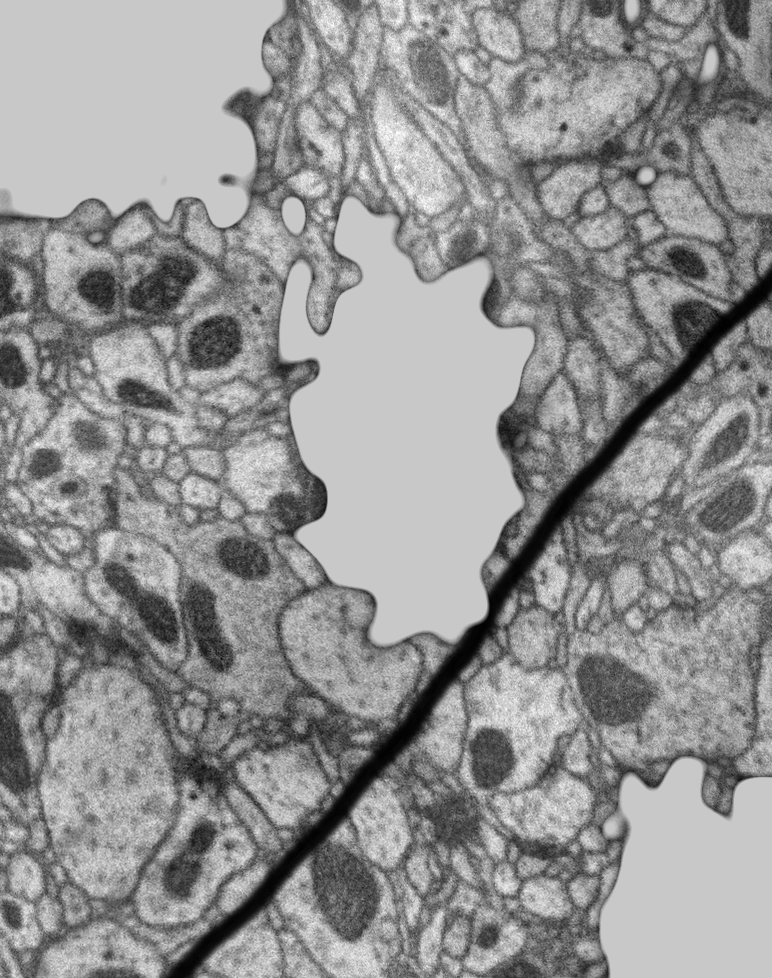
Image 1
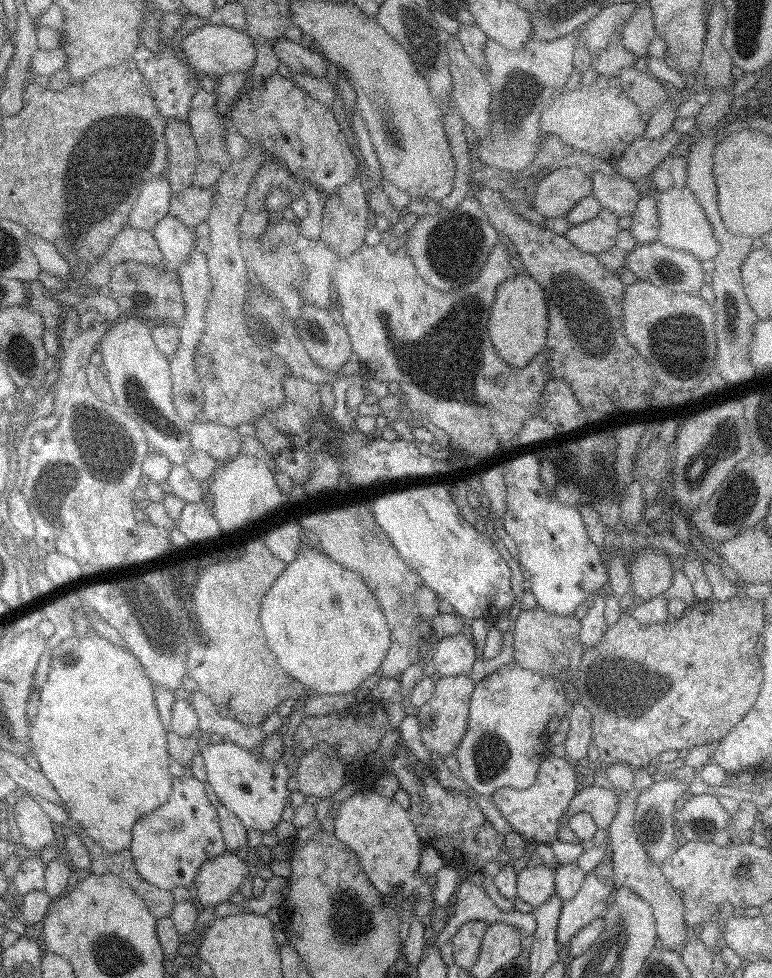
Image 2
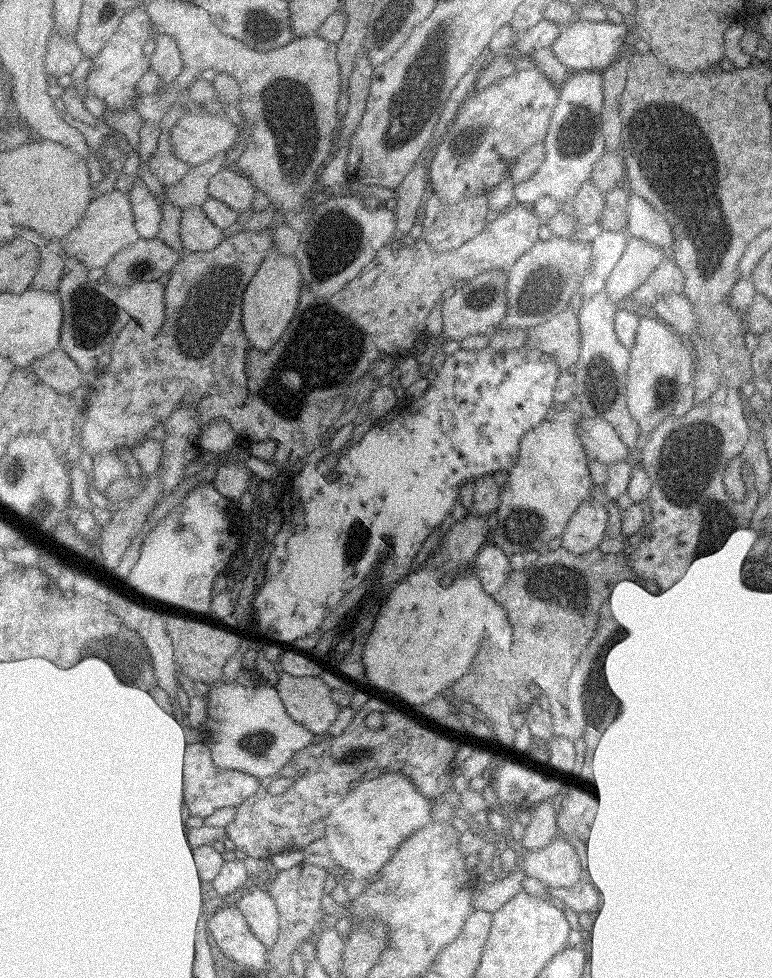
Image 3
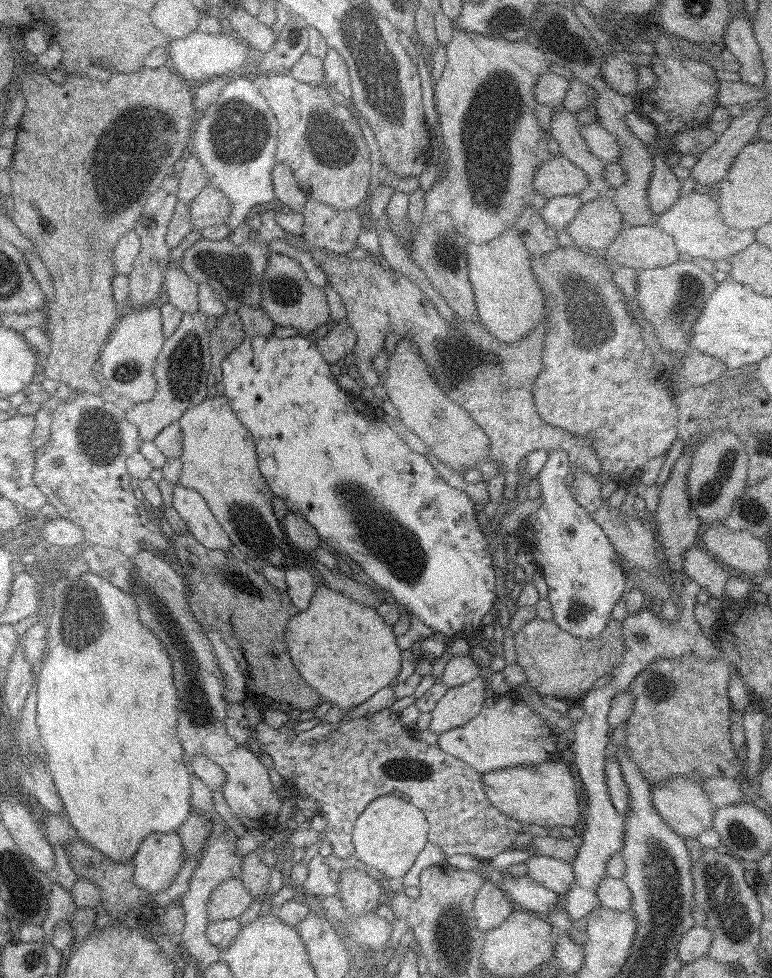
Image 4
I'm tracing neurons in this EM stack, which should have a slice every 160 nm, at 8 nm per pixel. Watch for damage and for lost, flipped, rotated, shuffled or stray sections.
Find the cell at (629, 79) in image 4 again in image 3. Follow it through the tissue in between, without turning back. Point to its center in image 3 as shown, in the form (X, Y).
(166, 61)

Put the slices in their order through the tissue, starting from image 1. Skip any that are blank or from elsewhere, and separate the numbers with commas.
1, 2, 3, 4

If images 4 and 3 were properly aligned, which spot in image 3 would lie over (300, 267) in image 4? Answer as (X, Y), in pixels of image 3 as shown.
(481, 273)

